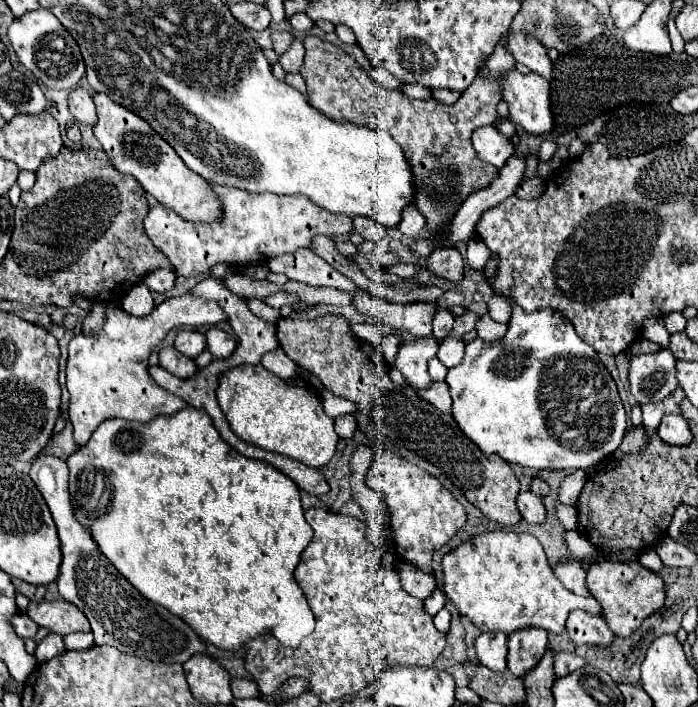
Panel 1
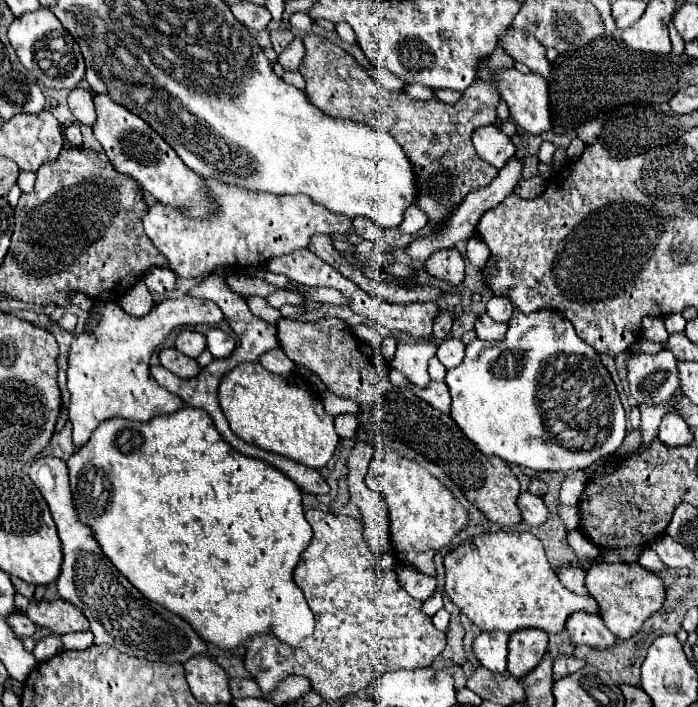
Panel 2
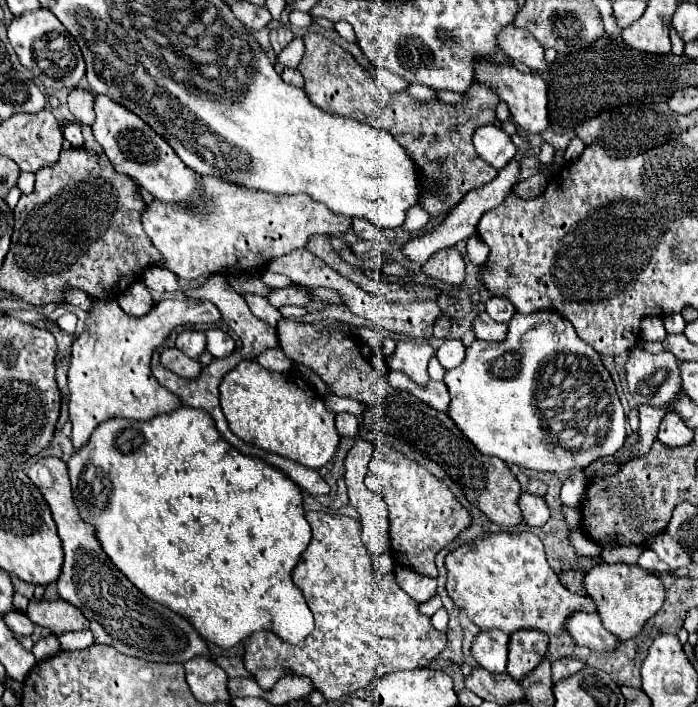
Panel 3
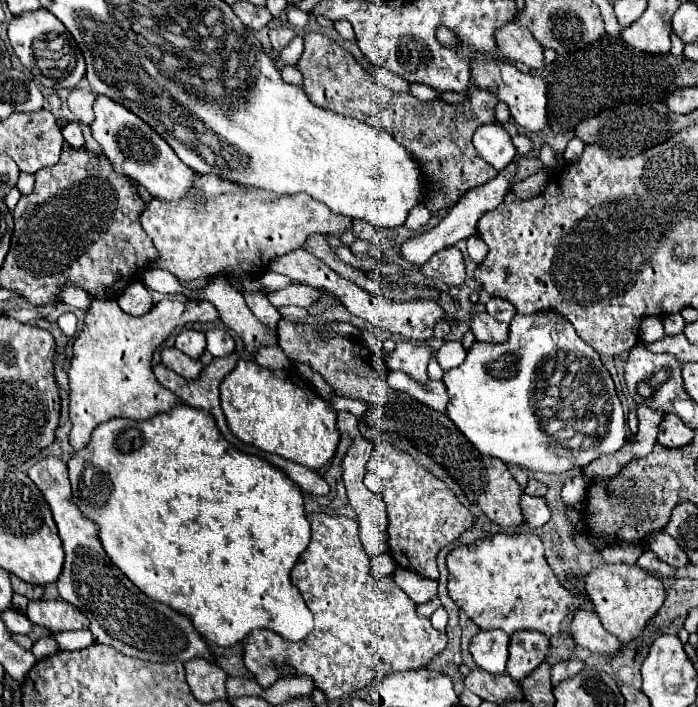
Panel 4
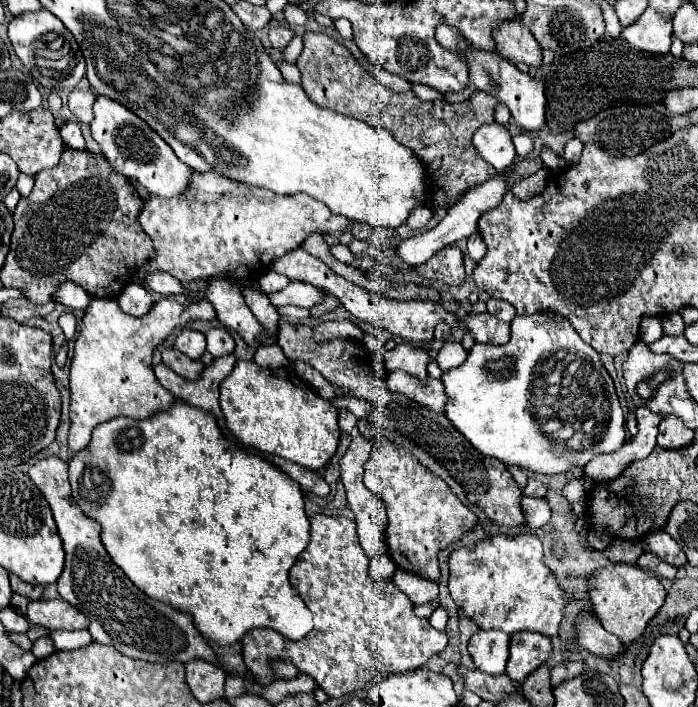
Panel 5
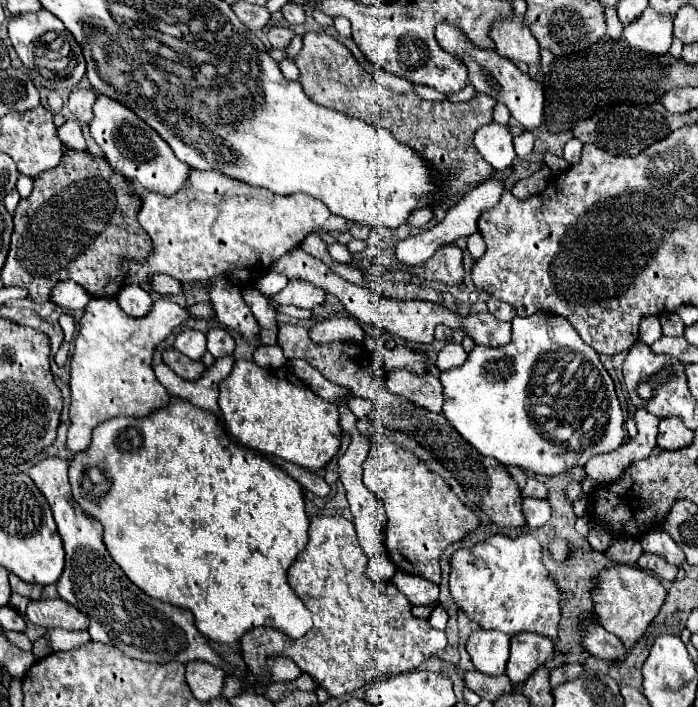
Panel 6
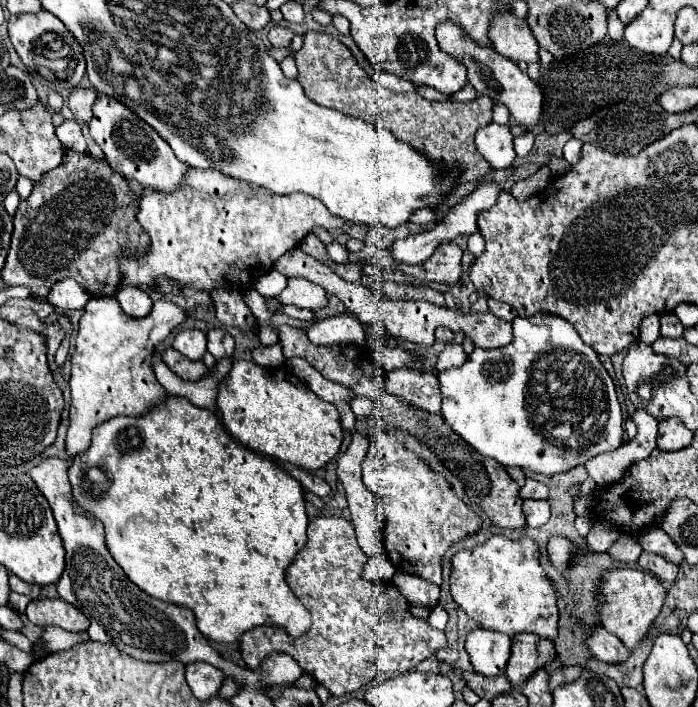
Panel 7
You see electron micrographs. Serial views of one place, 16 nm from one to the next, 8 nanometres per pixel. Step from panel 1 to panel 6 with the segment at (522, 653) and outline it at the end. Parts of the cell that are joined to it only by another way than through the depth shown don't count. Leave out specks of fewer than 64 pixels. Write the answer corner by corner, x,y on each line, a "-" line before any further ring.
520,632
512,636
510,660
506,666
508,678
520,686
536,668
546,664
552,658
554,646
550,638
544,638
534,632

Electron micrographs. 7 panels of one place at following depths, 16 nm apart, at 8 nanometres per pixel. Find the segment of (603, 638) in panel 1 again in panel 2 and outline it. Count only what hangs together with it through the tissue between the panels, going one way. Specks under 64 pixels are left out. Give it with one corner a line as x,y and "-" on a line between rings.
572,612
566,620
566,630
570,640
576,646
592,646
592,648
610,648
616,640
612,632
606,628
604,620
596,614
588,612

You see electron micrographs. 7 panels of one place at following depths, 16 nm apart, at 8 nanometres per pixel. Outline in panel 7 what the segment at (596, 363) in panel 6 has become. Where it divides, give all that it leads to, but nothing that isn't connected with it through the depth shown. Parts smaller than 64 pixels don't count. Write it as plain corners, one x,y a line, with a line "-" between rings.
536,314
512,320
514,338
502,348
474,348
458,368
438,374
442,386
442,416
476,452
498,460
502,466
518,466
538,474
560,474
586,464
602,452
622,446
622,410
614,382
600,358
582,342
574,326
552,314

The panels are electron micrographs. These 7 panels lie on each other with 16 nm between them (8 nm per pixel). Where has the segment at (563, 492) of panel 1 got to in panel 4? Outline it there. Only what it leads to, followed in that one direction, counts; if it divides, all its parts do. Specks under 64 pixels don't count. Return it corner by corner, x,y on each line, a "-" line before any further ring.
576,474
576,476
566,480
566,484
562,488
562,500
568,502
568,506
576,506
580,500
584,500
582,498
584,490
586,490
586,476

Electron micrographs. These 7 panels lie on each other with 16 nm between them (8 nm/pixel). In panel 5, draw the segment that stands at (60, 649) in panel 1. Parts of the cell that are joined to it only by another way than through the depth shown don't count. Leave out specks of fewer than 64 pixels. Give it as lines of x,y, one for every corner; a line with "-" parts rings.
38,638
36,642
34,642
34,646
32,646
32,654
36,656
36,660
40,660
40,658
44,658
44,656
50,656
50,654
54,654
56,652
56,648
54,648
54,644
52,644
52,638

